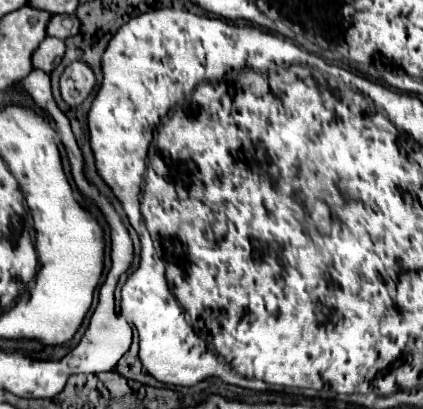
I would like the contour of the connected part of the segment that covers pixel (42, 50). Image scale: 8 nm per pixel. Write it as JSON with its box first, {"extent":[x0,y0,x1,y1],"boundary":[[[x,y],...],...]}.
{"extent":[32,38,66,74],"boundary":[[[44,38],[32,54],[32,68],[38,68],[38,70],[44,70],[46,74],[50,74],[60,64],[64,50],[66,50],[66,44],[62,40]]]}

